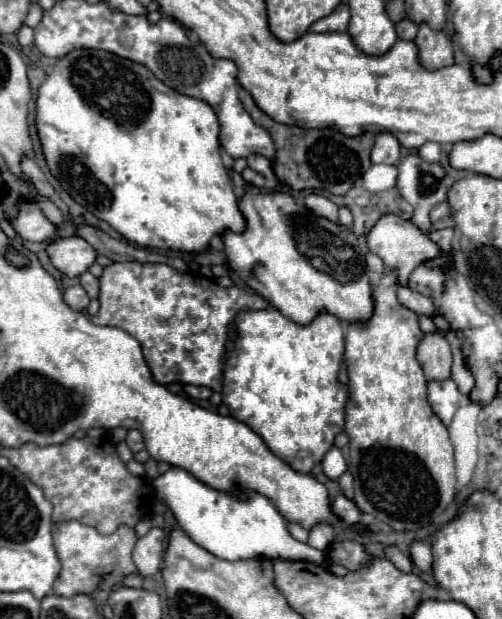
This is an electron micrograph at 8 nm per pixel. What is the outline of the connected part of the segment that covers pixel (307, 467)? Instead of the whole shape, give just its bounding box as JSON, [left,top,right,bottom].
[222,307,348,473]

